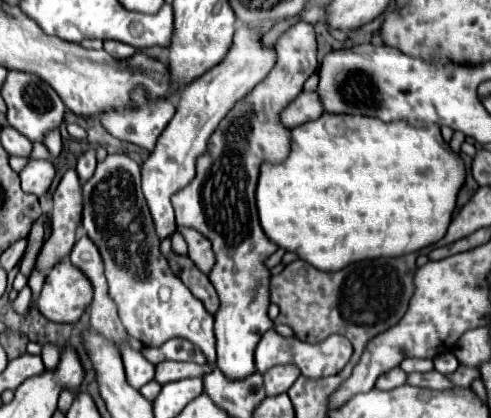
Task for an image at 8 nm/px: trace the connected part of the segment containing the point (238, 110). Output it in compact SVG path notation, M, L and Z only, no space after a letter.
M310 23L292 25L278 37L274 51L276 51L276 63L274 63L272 71L266 75L264 81L260 81L252 89L252 93L246 99L238 101L238 105L234 105L234 109L222 119L222 123L214 131L214 137L210 139L206 155L202 155L198 159L194 181L186 189L178 191L172 201L174 211L176 211L176 223L180 227L192 227L192 229L200 231L206 239L210 239L212 249L216 253L216 265L210 273L210 281L216 287L218 297L220 297L220 309L214 315L214 333L216 333L216 351L218 351L216 367L224 373L224 377L228 377L232 381L246 379L252 373L256 373L256 367L254 367L256 345L258 345L260 337L274 325L268 317L270 271L264 267L264 259L270 257L278 247L266 237L266 233L260 227L254 191L256 191L260 163L262 161L272 161L272 163L284 161L290 153L290 131L286 131L286 129L282 129L282 125L278 125L278 113L302 91L304 81L316 71L318 61L316 61L314 27Z

